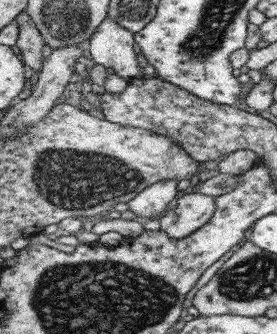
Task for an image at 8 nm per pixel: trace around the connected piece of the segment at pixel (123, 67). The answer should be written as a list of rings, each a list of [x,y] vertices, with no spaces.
[[[105,17],[90,34],[88,53],[94,63],[104,66],[128,83],[131,79],[145,77],[132,50],[134,42],[131,31]]]

